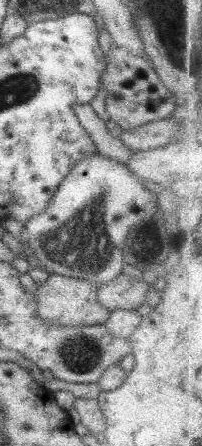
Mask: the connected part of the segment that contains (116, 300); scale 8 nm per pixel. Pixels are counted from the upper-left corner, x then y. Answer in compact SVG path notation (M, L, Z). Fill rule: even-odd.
M128 270L116 280L99 286L97 298L99 303L109 310L136 310L144 304L146 293L150 290L142 279L141 272Z

